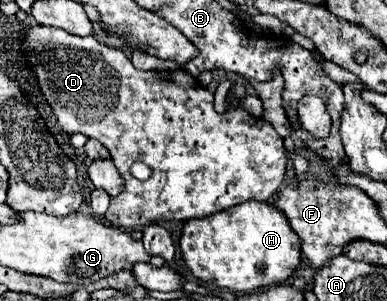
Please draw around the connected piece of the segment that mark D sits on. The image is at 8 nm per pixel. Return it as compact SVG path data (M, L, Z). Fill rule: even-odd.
M24 26L16 32L20 56L32 70L40 92L56 114L66 134L82 132L102 142L110 158L124 178L124 190L110 200L106 220L122 230L138 230L158 222L190 220L210 216L246 200L268 202L280 190L286 178L288 152L282 138L270 122L250 116L242 106L226 104L226 112L218 114L212 106L214 94L200 86L186 70L138 70L120 48L100 44L94 36L74 36L50 26ZM142 160L152 168L152 176L142 182L130 174L130 166Z

